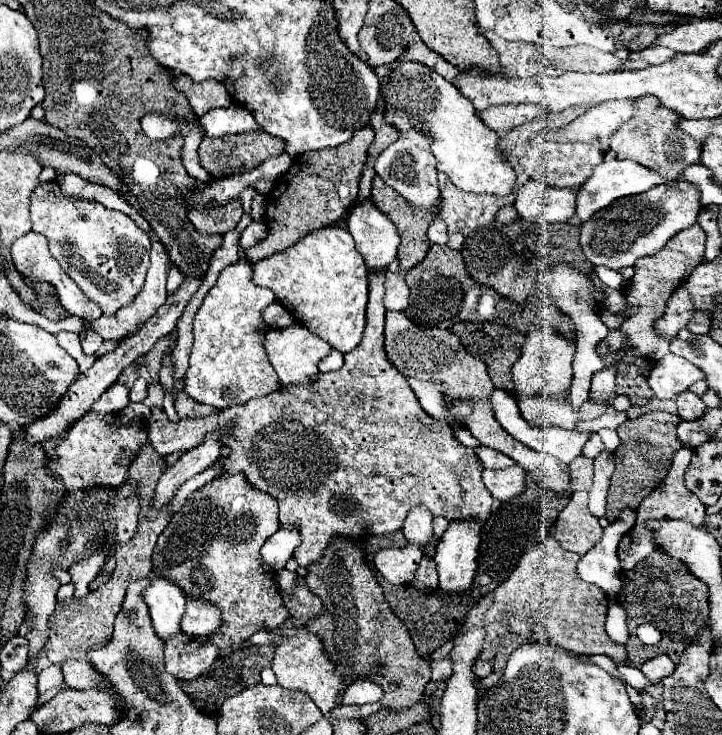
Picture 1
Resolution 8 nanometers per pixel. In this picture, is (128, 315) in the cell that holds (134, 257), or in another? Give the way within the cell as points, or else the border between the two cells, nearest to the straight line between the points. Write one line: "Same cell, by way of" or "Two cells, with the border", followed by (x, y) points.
Two cells, with the border (109, 316), (116, 314), (123, 306), (130, 304), (143, 289), (146, 273), (150, 266), (150, 251), (152, 248)

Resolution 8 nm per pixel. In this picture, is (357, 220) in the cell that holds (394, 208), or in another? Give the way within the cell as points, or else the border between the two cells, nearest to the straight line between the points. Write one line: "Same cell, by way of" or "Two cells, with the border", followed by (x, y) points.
Two cells, with the border (370, 199), (379, 210), (387, 214), (397, 227), (400, 244), (396, 259)

